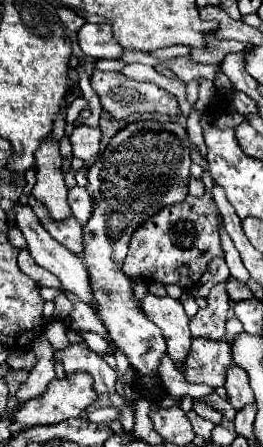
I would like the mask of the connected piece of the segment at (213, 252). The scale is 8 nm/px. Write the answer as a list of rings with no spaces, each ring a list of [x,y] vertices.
[[[204,193],[202,197],[188,197],[182,203],[162,209],[132,235],[128,255],[120,261],[120,269],[128,277],[140,277],[146,281],[160,281],[164,285],[178,285],[186,293],[194,291],[208,269],[208,263],[214,257],[222,257],[220,247],[220,215],[212,201],[212,195]]]

